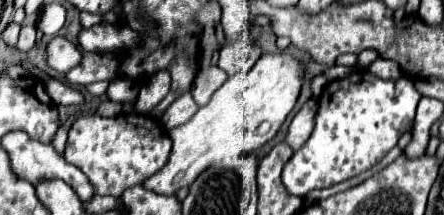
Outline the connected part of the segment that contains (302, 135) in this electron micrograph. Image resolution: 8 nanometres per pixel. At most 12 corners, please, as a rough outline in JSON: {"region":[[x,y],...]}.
{"region":[[311,96],[295,114],[287,142],[301,148],[311,136],[318,96]]}

